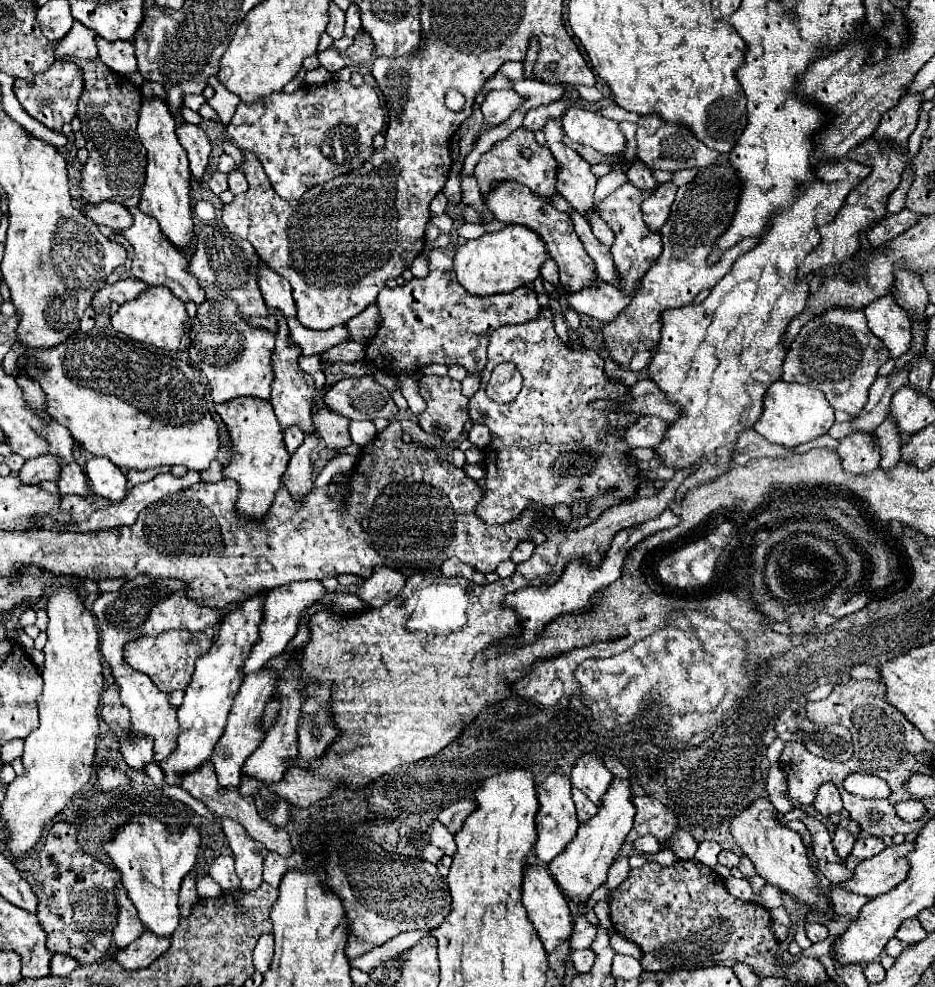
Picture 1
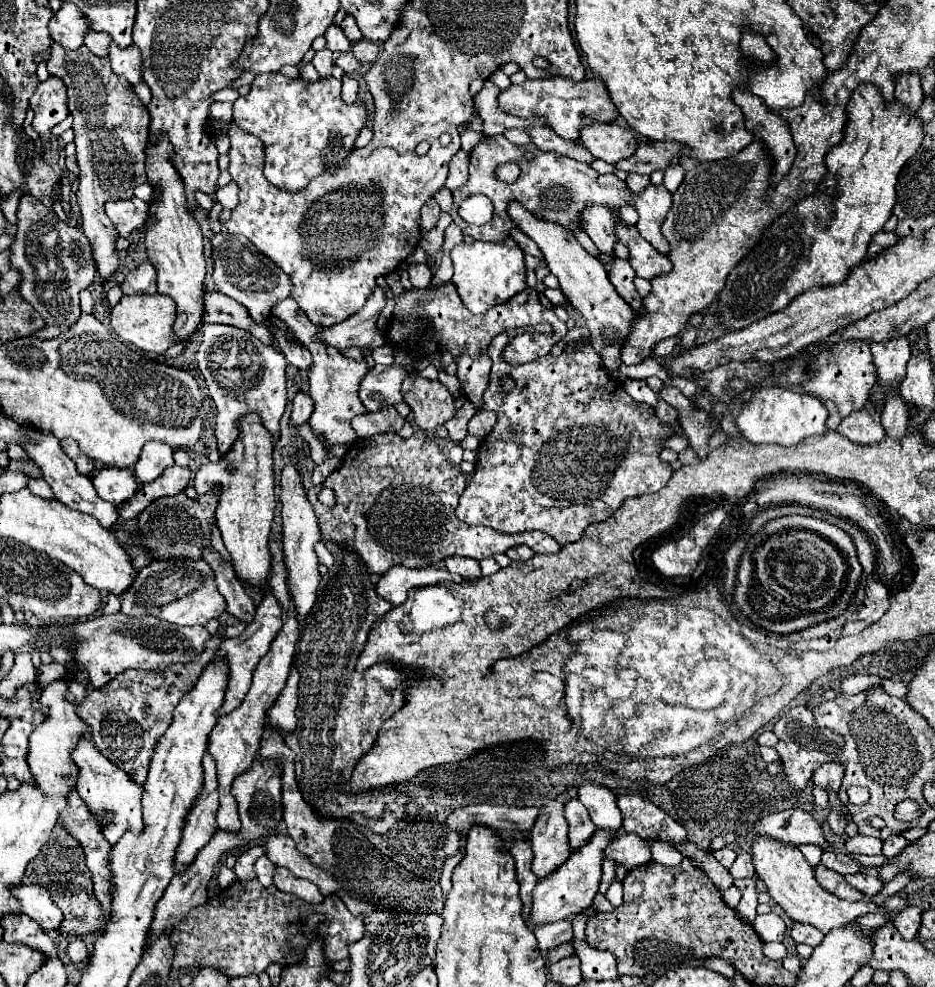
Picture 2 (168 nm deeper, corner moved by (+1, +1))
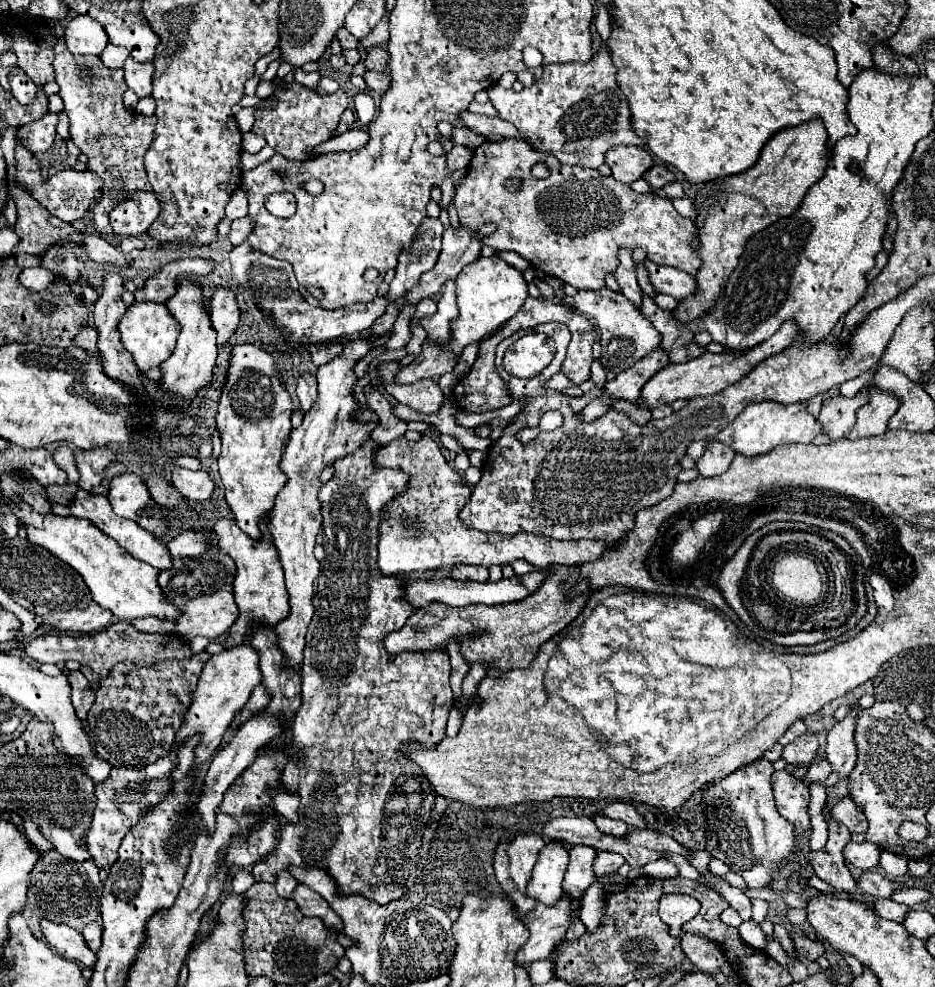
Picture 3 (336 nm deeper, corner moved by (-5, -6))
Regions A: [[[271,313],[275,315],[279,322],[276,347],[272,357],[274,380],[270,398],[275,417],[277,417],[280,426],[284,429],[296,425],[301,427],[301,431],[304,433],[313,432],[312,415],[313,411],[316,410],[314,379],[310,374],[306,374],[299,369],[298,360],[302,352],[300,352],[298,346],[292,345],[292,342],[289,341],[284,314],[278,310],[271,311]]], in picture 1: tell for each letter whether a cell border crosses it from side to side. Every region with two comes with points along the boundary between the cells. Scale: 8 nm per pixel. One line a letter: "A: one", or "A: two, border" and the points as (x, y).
A: one

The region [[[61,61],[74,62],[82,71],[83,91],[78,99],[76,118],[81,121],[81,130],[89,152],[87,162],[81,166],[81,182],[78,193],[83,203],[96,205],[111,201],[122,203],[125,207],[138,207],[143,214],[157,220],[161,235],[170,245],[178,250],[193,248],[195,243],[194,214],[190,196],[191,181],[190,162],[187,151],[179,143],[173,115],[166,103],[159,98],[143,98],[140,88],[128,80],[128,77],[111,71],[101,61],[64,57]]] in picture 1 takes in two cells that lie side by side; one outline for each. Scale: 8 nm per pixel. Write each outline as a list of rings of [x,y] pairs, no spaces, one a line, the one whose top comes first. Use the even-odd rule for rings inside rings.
[[[64,57],[61,61],[74,62],[82,71],[83,91],[78,99],[76,118],[81,121],[81,130],[86,140],[85,147],[89,152],[87,162],[81,166],[81,182],[78,184],[78,193],[83,203],[96,205],[101,202],[111,201],[122,203],[125,207],[138,207],[142,188],[146,177],[147,151],[137,138],[139,109],[142,104],[140,88],[128,80],[128,77],[111,71],[101,61],[101,57],[94,60]]]
[[[143,98],[139,109],[137,138],[147,151],[146,177],[138,204],[146,216],[157,220],[161,235],[178,250],[193,248],[195,243],[194,214],[190,196],[190,162],[187,151],[179,143],[173,115],[166,103],[159,98]]]

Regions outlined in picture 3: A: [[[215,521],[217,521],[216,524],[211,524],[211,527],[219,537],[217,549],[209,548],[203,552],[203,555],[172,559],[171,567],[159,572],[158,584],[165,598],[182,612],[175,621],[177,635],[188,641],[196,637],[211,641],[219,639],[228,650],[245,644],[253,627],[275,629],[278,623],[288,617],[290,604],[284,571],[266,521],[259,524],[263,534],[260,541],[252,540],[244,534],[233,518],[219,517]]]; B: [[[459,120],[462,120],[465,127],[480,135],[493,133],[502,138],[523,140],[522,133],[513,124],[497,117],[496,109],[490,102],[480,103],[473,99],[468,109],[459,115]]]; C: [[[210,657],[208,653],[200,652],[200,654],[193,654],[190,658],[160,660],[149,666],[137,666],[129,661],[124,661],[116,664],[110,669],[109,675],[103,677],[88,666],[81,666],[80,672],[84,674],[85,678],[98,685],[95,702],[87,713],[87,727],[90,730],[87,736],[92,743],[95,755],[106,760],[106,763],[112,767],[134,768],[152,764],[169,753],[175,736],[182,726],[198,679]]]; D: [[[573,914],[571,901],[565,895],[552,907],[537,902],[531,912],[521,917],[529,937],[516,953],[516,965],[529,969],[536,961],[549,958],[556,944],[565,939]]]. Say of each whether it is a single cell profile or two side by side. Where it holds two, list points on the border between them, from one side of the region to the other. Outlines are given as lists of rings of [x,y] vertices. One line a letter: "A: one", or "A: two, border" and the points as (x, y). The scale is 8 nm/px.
A: two, border (217, 549), (221, 548), (230, 556), (236, 569), (232, 594), (238, 616), (222, 639)
B: two, border (466, 109), (474, 113), (496, 117)
C: one
D: one

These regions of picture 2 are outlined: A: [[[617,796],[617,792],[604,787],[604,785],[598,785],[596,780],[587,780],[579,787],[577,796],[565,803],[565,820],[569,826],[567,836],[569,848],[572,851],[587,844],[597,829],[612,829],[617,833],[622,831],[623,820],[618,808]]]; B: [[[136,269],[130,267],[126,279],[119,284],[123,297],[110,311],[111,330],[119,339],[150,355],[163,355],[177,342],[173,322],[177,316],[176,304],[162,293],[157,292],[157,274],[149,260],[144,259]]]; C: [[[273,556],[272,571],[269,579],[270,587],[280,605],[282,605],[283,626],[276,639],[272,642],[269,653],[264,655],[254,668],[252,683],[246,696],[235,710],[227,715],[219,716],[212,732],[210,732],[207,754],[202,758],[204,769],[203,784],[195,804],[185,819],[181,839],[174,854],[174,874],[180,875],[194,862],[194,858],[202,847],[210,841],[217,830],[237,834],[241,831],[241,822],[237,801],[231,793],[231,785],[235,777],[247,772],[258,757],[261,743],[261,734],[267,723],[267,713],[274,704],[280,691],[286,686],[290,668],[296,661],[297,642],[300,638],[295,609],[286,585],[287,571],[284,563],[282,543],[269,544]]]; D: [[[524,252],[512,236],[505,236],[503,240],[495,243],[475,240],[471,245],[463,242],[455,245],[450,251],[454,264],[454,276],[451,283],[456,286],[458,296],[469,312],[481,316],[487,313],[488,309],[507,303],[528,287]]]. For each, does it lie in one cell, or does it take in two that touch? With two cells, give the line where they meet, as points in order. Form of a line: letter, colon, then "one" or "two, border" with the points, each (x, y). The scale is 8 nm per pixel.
A: two, border (577, 795), (577, 798), (597, 828)
B: two, border (157, 292), (140, 293), (123, 296)
C: two, border (207, 754), (214, 761), (216, 770), (218, 805), (214, 813), (214, 820), (218, 829)
D: one

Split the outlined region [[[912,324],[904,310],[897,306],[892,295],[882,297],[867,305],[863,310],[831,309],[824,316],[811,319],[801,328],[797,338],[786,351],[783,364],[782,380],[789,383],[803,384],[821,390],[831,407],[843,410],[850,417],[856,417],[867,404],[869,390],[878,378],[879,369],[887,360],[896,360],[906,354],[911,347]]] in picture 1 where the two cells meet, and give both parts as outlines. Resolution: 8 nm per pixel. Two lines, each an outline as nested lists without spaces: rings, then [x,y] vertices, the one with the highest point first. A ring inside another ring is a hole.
[[[891,294],[867,305],[863,312],[867,317],[867,327],[885,346],[889,358],[896,360],[908,352],[913,338],[912,324]]]
[[[831,309],[824,316],[811,319],[801,328],[797,338],[786,351],[783,364],[782,380],[789,383],[803,384],[821,390],[831,407],[843,410],[850,417],[856,417],[867,404],[869,390],[878,378],[879,369],[889,360],[888,351],[879,338],[871,334],[867,327],[867,317],[863,310]]]

